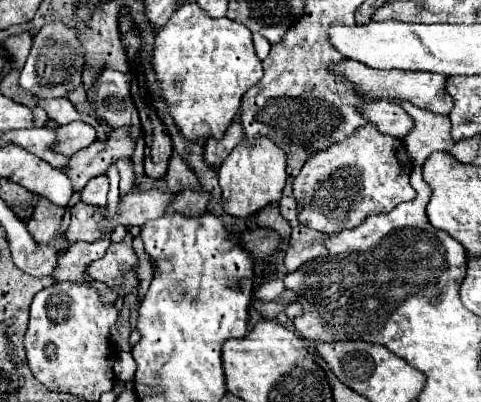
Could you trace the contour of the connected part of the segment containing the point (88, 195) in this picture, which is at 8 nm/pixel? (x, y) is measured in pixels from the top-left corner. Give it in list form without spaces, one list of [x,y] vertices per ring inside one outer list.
[[[97,175],[93,177],[85,187],[83,191],[79,193],[79,201],[91,205],[91,207],[101,207],[101,209],[107,209],[107,191],[109,191],[109,179],[107,175]]]

